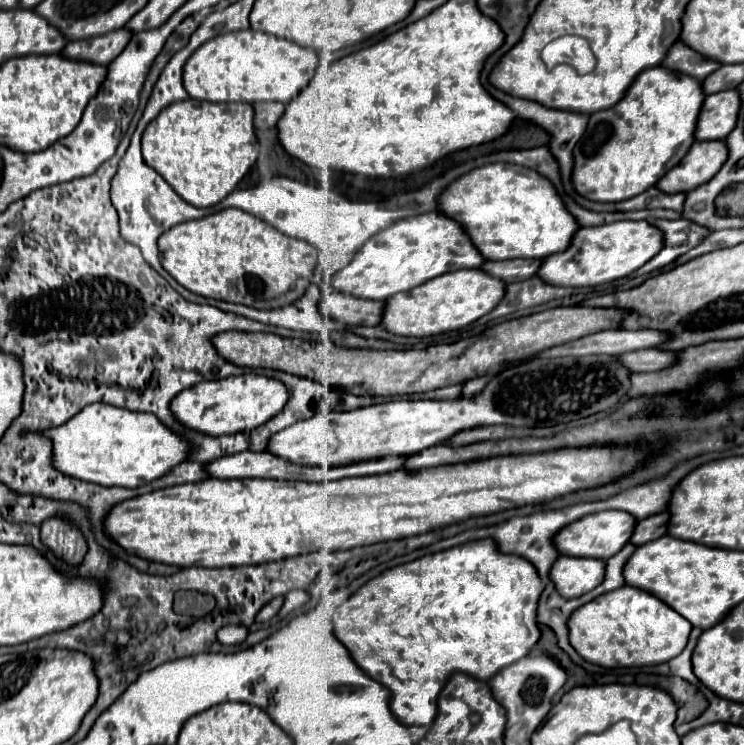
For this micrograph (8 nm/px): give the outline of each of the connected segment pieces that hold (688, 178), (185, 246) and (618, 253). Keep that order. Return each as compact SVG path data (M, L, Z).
M709 140L695 142L687 152L687 158L679 162L679 166L671 168L659 182L657 188L673 194L673 192L689 192L695 186L711 180L717 170L727 162L727 144L725 140Z
M227 208L217 214L175 226L159 238L159 248L163 268L187 290L205 298L217 298L235 304L239 304L239 300L257 300L245 302L245 306L259 310L283 308L287 304L297 302L307 292L307 286L311 284L311 276L315 274L319 260L319 250L315 246L303 240L289 238L269 226L265 220L255 218L239 208Z
M613 222L601 224L593 228L581 228L573 238L573 244L555 256L543 260L543 270L539 276L553 286L599 286L613 282L617 278L629 276L643 264L647 264L653 256L661 252L665 244L663 232L653 224L639 222Z

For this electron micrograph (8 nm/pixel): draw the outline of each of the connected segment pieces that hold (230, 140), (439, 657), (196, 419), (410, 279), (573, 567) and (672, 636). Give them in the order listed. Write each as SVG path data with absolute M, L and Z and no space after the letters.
M185 100L185 102L171 104L143 132L143 140L141 140L143 158L153 170L157 170L173 186L173 190L185 202L197 208L215 206L237 188L237 184L251 170L251 166L259 158L259 152L263 150L259 138L255 136L253 120L255 120L255 110L251 104L245 104L245 102L209 104L209 102Z
M483 538L483 540L475 540L475 542L467 542L437 554L427 554L423 558L417 558L413 562L395 566L391 570L385 570L383 574L379 574L377 578L369 580L365 586L361 586L349 600L345 600L333 614L333 624L335 624L335 636L347 646L347 650L351 652L351 658L357 662L357 666L373 680L377 680L379 684L383 684L389 692L391 692L391 712L395 714L395 718L399 718L401 724L407 726L429 726L437 714L437 696L443 690L447 678L453 672L465 672L473 678L479 678L483 682L487 682L491 676L495 676L499 670L503 670L503 666L509 666L511 662L517 662L519 658L525 658L529 654L529 650L535 646L535 642L541 636L539 624L537 624L537 604L543 592L543 582L535 570L535 566L531 566L531 562L527 562L525 558L513 556L513 554L503 554L497 550L497 542L491 538Z
M251 372L243 376L229 376L223 380L195 384L193 388L181 392L175 398L175 402L171 402L171 410L175 418L187 428L193 428L211 436L223 436L223 434L253 430L265 424L275 414L279 414L279 410L287 406L289 398L291 398L291 390L283 386L281 380Z
M425 212L403 218L383 230L383 234L375 234L375 238L365 242L359 254L355 254L349 266L333 274L321 288L325 294L329 290L337 290L355 294L357 298L387 300L397 292L413 290L441 274L461 268L481 268L485 262L487 260L475 248L459 222L451 220L443 212Z
M559 556L551 568L551 580L561 596L579 598L597 588L605 578L605 562L595 558Z
M633 586L617 588L581 606L571 614L567 626L569 642L577 654L603 668L655 666L669 662L681 654L691 632L691 624L681 614L675 614L675 610L653 594Z

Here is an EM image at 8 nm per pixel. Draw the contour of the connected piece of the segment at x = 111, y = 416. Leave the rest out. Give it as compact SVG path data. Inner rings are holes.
M89 404L63 426L51 428L53 462L63 474L101 486L137 488L149 484L191 458L193 444L159 422L155 414L129 412L109 404Z

